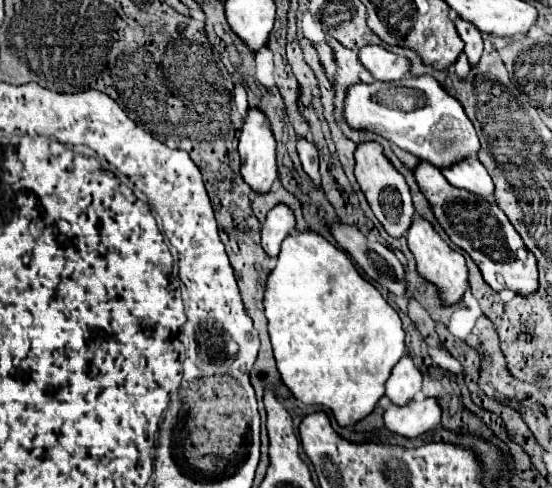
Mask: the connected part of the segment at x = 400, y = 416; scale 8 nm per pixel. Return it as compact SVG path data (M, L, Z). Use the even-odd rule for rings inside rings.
M414 398L412 404L404 404L404 408L392 404L384 412L384 424L388 430L416 438L430 432L434 426L440 424L442 408L438 400L432 398Z

